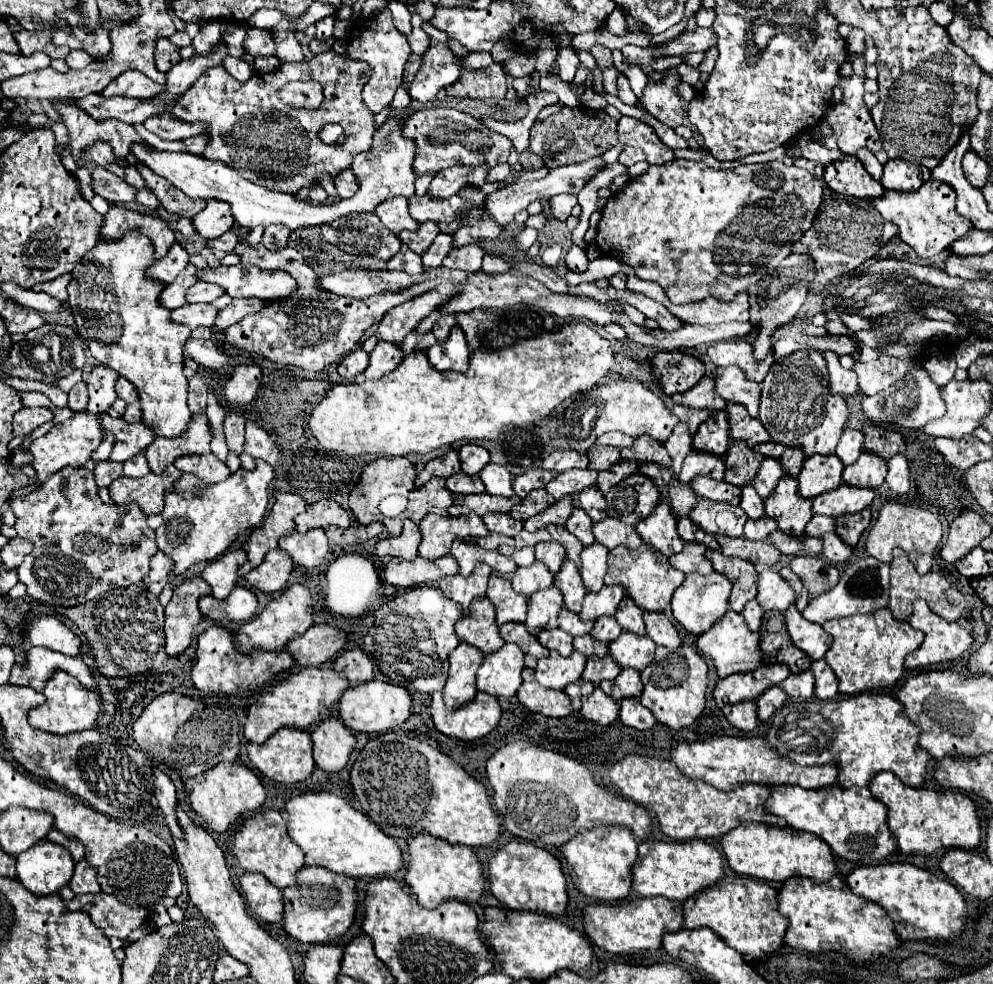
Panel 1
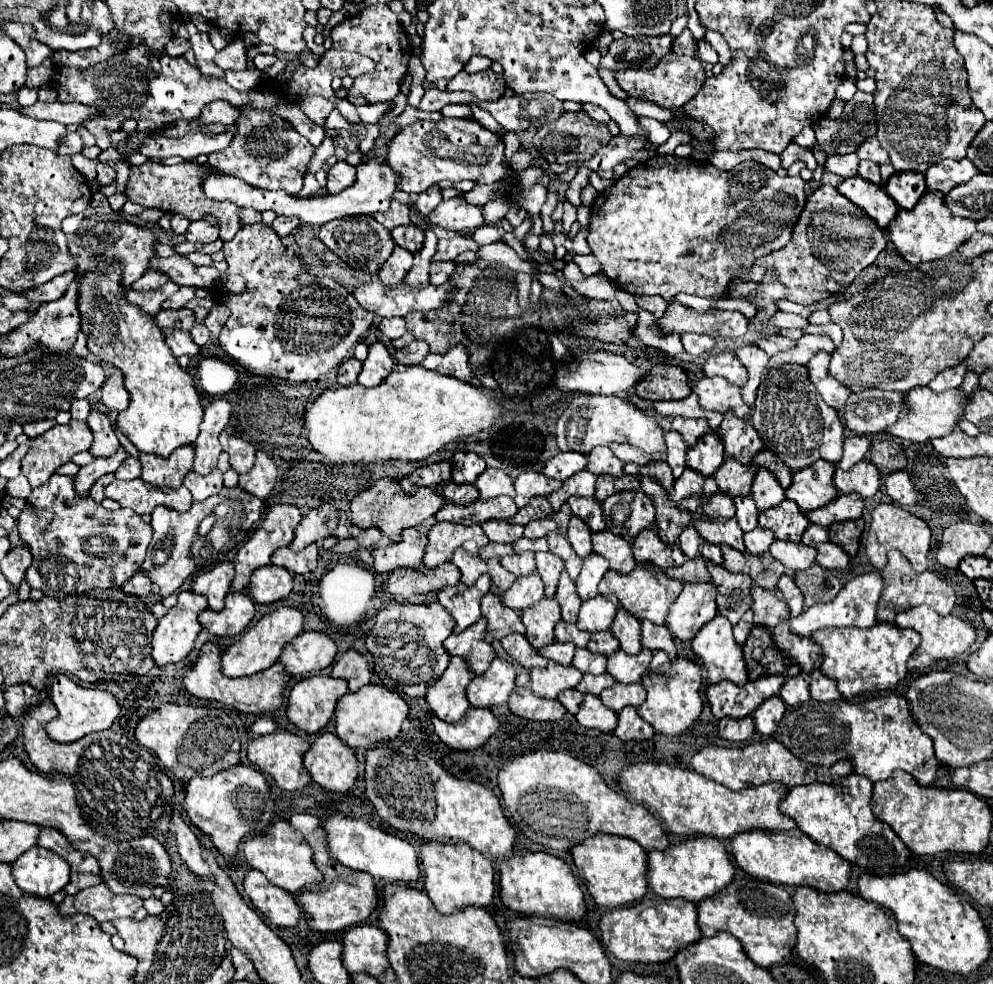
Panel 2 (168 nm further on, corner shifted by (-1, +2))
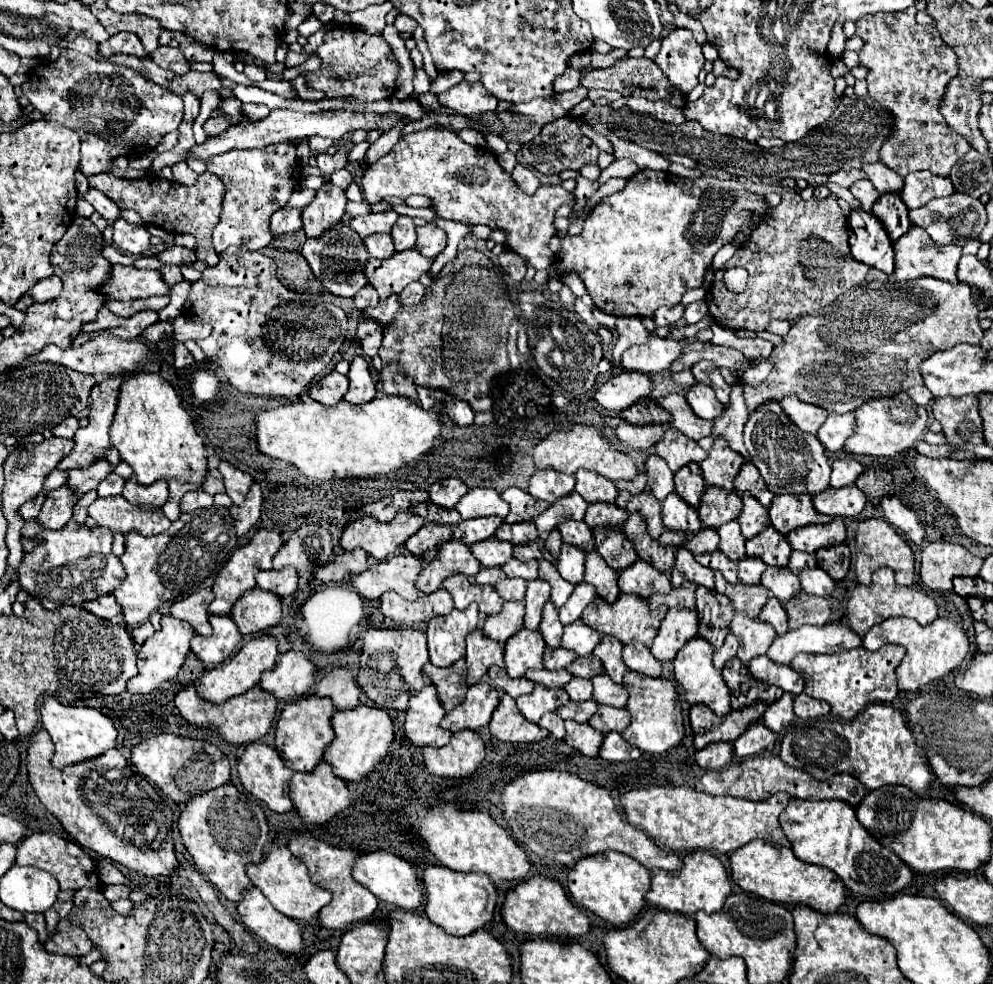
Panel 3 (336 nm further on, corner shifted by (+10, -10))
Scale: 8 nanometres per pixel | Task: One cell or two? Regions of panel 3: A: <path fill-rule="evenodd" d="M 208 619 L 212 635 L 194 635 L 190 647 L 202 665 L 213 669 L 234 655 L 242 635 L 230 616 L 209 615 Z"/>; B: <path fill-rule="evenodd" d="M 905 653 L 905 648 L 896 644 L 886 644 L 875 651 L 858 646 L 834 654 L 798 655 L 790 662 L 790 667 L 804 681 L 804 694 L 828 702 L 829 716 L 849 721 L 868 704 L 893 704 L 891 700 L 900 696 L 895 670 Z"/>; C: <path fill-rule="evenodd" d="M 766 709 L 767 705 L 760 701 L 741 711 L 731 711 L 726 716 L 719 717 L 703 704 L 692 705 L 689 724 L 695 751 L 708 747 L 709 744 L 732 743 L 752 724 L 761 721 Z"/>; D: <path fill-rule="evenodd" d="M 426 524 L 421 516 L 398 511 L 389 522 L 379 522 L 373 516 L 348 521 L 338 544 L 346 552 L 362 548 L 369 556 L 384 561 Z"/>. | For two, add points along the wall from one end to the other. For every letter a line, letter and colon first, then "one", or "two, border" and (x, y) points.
A: one
B: one
C: one
D: one

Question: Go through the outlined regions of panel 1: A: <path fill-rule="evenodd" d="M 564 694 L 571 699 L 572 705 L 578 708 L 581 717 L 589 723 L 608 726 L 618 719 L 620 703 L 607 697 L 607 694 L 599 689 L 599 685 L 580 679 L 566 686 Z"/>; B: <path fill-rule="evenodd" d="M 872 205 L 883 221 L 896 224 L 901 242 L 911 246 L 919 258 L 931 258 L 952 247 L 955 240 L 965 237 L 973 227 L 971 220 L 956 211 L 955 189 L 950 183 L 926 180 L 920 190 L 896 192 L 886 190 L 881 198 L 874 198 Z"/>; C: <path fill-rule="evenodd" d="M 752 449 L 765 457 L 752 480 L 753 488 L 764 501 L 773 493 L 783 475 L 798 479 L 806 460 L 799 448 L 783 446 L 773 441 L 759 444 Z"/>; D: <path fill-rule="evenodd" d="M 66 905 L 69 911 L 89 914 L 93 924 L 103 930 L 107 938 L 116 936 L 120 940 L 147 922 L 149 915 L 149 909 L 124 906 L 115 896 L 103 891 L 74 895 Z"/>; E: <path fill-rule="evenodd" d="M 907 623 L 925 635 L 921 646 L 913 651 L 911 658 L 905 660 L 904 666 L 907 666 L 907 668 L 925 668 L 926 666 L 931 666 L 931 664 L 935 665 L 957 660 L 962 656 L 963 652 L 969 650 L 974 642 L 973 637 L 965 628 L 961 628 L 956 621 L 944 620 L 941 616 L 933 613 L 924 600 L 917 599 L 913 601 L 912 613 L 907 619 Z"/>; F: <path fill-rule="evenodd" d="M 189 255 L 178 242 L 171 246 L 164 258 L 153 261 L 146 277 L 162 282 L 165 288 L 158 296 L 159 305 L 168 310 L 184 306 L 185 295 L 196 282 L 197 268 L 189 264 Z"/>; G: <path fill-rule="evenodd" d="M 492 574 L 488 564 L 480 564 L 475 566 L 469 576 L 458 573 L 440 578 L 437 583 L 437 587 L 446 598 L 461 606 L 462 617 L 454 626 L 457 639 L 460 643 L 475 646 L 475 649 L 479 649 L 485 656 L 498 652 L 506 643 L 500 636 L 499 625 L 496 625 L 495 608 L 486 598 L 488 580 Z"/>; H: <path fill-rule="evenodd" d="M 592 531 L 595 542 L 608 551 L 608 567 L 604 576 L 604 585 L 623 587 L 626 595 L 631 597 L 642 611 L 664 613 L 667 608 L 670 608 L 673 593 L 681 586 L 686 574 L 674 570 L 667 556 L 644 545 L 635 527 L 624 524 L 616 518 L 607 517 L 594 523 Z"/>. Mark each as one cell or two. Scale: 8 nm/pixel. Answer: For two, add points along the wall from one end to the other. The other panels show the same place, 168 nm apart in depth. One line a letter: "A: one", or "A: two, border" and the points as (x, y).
A: two, border (596, 685), (590, 693), (579, 701), (578, 708)
B: one
C: two, border (765, 457), (773, 457), (781, 466), (784, 474)
D: one
E: one
F: two, border (188, 263), (171, 282), (165, 285)
G: two, border (485, 597), (476, 597), (469, 605), (469, 614), (462, 617)
H: two, border (643, 544), (636, 549), (629, 549), (619, 545), (608, 551)

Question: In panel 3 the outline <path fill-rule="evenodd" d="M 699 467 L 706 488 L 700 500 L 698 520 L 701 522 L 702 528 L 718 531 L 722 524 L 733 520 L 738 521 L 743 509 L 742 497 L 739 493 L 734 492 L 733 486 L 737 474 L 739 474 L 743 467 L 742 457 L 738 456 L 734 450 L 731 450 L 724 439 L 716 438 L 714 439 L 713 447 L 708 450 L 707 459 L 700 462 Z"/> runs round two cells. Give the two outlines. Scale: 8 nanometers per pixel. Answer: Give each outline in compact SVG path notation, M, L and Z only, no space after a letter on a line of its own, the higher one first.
M716 438L713 447L708 450L707 459L700 462L699 467L706 487L734 491L733 482L743 467L743 461L724 439Z
M706 487L698 508L702 528L718 531L722 524L738 521L743 509L742 497L734 491L719 487Z

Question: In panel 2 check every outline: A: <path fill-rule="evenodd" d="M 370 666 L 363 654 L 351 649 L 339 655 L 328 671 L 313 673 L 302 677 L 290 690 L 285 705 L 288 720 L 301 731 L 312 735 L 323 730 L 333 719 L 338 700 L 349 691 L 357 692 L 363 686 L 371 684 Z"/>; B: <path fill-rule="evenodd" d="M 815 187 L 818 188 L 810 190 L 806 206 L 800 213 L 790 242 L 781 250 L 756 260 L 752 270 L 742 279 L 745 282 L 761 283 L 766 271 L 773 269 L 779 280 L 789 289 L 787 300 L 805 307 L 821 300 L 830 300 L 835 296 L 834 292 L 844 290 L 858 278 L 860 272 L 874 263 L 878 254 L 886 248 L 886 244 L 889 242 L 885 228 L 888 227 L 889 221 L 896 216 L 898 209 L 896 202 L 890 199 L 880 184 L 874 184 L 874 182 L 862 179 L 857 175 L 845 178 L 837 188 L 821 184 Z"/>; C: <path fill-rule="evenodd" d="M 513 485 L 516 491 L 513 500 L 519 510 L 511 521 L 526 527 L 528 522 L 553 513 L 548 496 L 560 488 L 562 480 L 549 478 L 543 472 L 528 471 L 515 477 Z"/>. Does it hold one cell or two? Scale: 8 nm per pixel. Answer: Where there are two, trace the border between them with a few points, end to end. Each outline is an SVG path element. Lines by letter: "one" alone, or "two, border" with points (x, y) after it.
A: two, border (328, 671), (334, 677), (344, 678), (349, 690)
B: two, border (837, 188), (861, 208), (884, 229)
C: two, border (547, 497), (539, 494), (534, 495), (519, 509)

